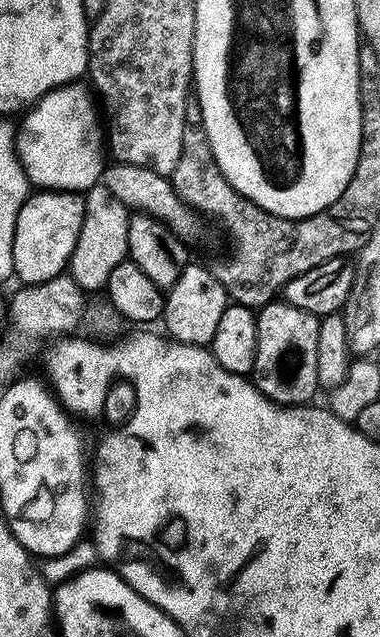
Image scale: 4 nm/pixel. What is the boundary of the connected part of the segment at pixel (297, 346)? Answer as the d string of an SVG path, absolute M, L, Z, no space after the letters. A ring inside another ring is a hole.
M270 303L257 313L257 350L251 380L274 405L308 405L319 393L319 319L294 305Z

